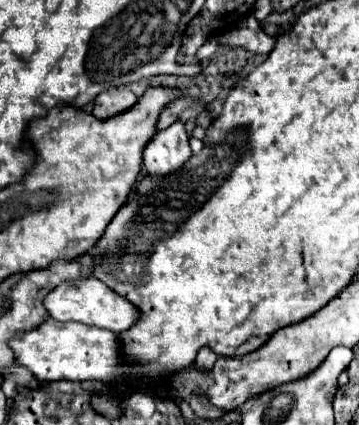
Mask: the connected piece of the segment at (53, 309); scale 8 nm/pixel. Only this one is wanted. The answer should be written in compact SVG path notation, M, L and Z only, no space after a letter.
M95 277L63 281L53 291L49 291L49 295L43 299L43 305L47 313L57 321L77 321L77 323L93 325L113 333L121 333L129 329L139 319L139 311L127 299L113 293L105 283L101 283Z

